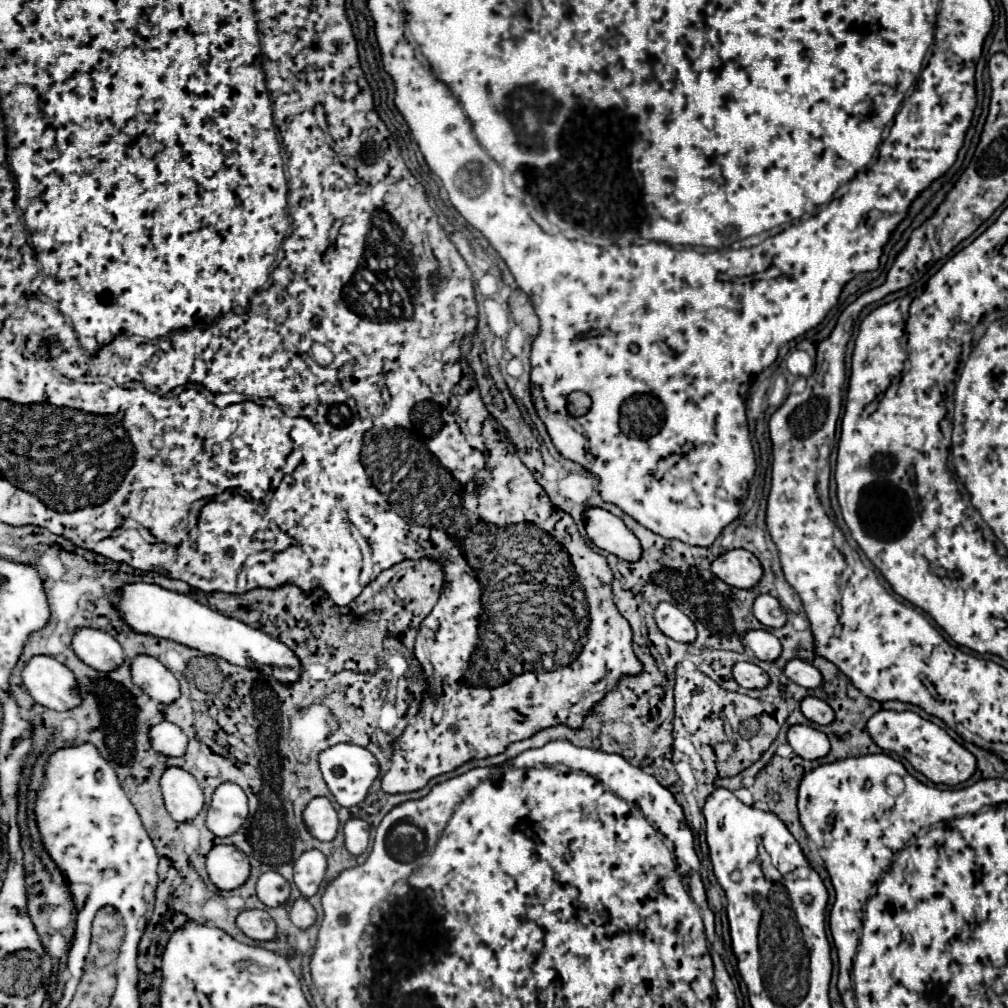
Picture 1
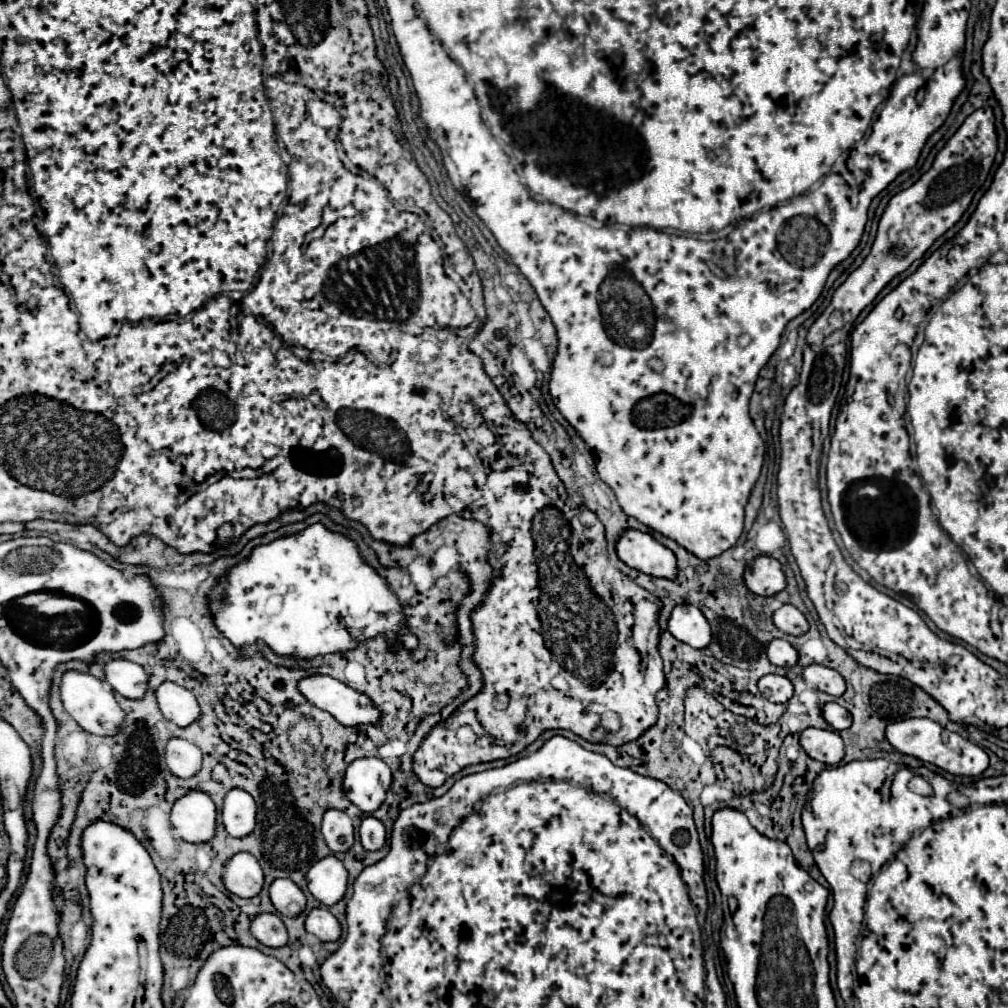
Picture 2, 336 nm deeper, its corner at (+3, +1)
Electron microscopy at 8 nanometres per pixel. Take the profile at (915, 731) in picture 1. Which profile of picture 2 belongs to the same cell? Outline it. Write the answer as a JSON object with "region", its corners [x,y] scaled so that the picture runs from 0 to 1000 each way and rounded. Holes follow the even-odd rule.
{"region":[[[898,713],[898,715],[888,715],[878,723],[878,733],[896,749],[904,749],[912,755],[926,757],[934,761],[936,765],[943,769],[959,769],[959,771],[969,771],[981,761],[981,751],[979,747],[969,741],[967,737],[955,733],[949,727],[943,727],[936,723],[932,717],[924,713]]]}

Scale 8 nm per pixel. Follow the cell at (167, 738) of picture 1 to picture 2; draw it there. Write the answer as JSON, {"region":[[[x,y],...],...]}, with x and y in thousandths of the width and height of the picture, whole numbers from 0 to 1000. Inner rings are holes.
{"region":[[[172,731],[164,741],[164,755],[172,769],[188,773],[199,763],[199,745],[195,739]]]}

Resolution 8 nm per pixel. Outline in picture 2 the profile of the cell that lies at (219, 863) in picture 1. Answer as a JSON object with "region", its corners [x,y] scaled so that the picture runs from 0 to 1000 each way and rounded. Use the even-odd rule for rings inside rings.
{"region":[[[233,846],[223,858],[221,878],[231,888],[253,890],[261,882],[261,862],[251,848]]]}

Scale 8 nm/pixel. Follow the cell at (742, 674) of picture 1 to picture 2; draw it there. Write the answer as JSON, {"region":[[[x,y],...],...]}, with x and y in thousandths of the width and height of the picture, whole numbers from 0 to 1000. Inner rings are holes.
{"region":[[[759,670],[751,676],[755,689],[759,689],[767,697],[781,697],[787,689],[787,680],[777,670]]]}

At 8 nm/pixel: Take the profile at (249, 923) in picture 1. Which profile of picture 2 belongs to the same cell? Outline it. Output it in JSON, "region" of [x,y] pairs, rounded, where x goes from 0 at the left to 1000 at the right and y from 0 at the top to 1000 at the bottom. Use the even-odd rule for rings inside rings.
{"region":[[[259,906],[249,914],[249,928],[265,939],[281,939],[285,936],[285,922],[277,908]]]}

